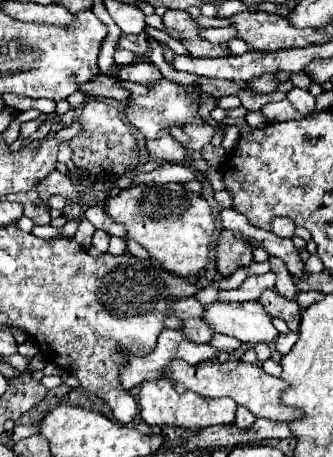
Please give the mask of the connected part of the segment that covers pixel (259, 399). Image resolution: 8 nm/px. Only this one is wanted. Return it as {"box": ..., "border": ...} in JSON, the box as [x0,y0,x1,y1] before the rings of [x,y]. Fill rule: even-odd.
{"box":[164,361,304,421],"border":[[[174,361],[164,369],[164,377],[170,379],[178,391],[192,391],[206,399],[218,399],[218,397],[230,397],[236,401],[236,405],[244,405],[254,417],[264,417],[270,421],[296,421],[304,413],[294,407],[286,407],[280,399],[280,391],[288,385],[278,379],[264,373],[264,369],[256,363],[244,363],[244,361],[208,361],[200,365],[188,365],[186,361]]]}

